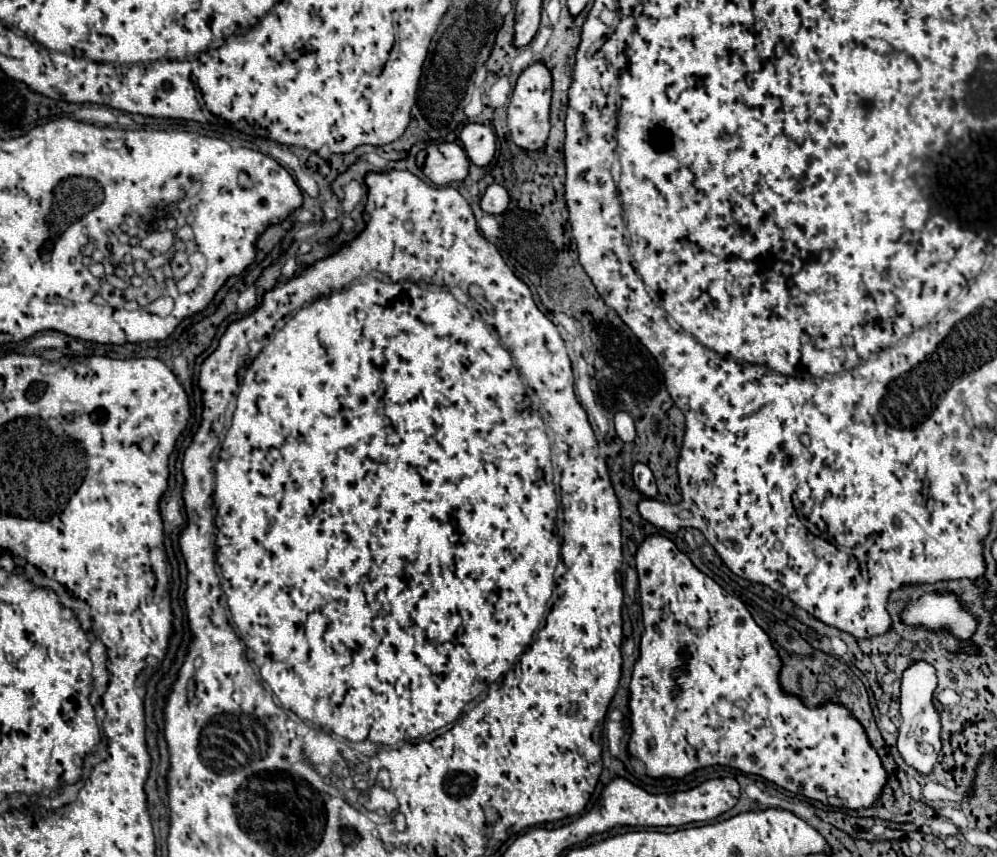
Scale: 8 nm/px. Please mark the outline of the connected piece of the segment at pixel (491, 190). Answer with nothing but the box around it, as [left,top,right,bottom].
[481,185,509,215]

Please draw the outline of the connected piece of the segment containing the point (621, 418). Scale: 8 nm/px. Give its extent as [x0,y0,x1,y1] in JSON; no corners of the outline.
[613,413,635,443]

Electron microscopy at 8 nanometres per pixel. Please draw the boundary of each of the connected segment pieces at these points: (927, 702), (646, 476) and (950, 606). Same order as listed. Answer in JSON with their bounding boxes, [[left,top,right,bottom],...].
[[897,661,941,775],[632,463,655,497],[899,593,981,655]]

